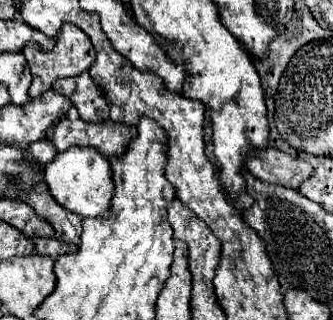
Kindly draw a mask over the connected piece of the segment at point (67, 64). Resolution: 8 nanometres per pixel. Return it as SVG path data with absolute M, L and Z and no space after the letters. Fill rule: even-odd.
M71 24L61 26L61 32L57 36L57 42L55 42L55 48L53 50L43 52L43 50L39 50L39 46L27 44L23 48L23 54L25 54L25 60L27 60L29 70L33 74L33 84L29 88L29 98L37 98L39 94L47 92L57 78L73 78L73 76L79 76L95 60L95 52L93 52L91 40L77 26L71 26Z

